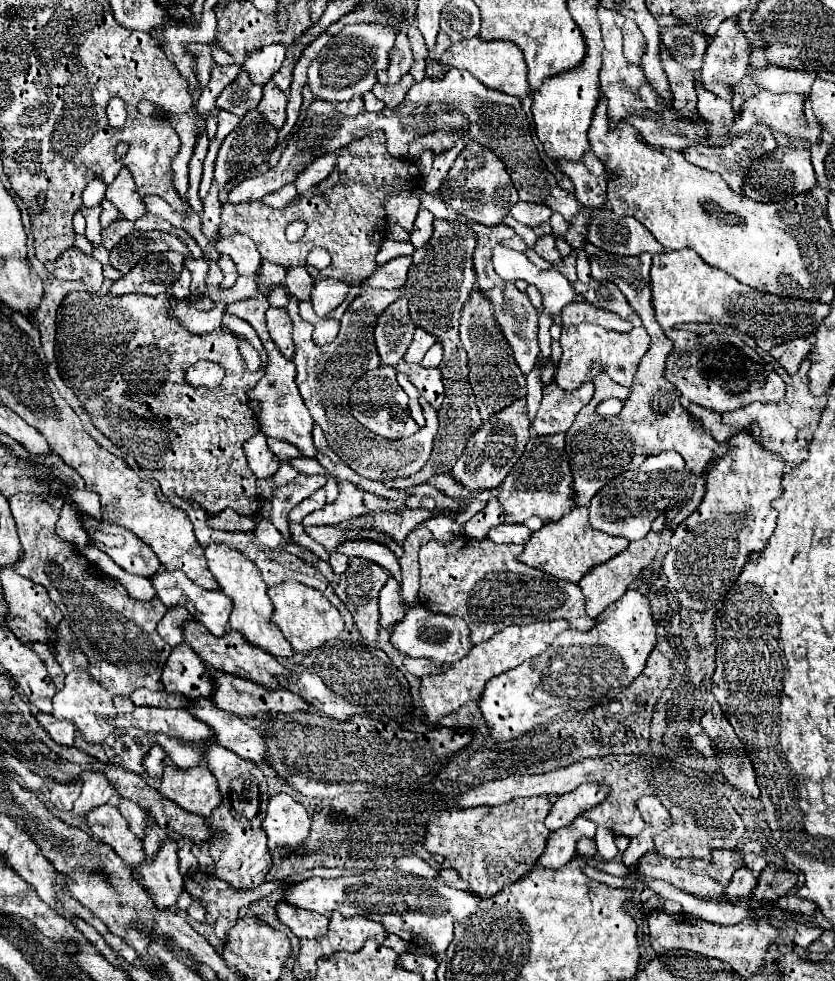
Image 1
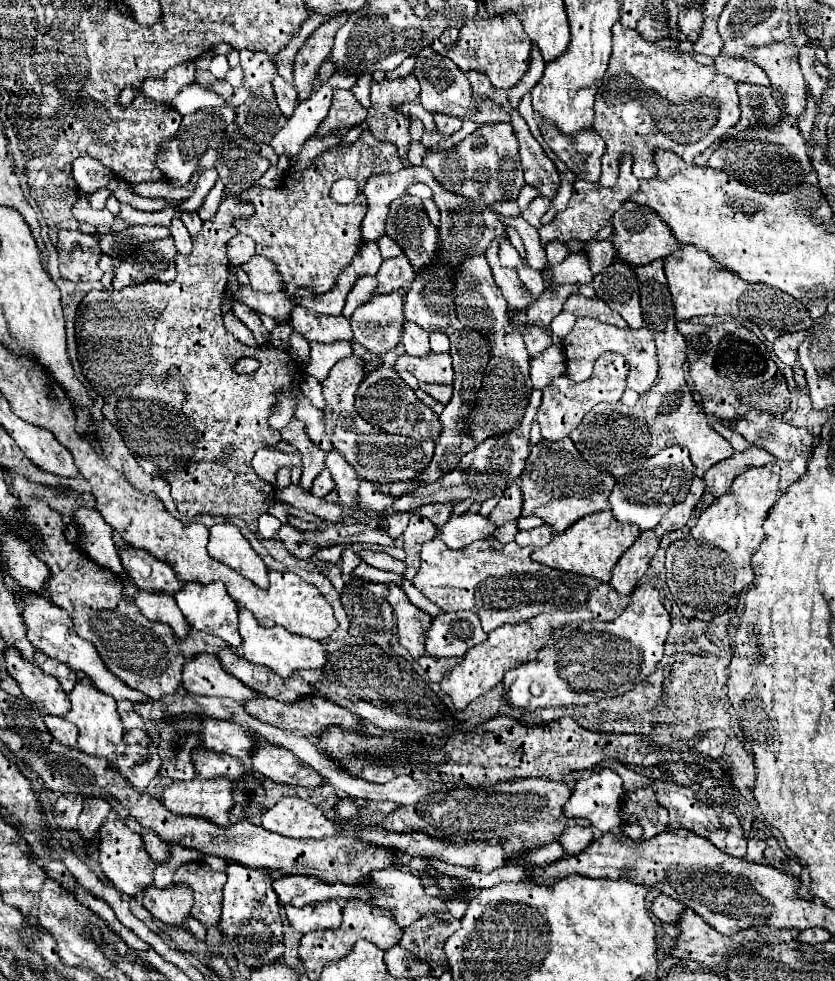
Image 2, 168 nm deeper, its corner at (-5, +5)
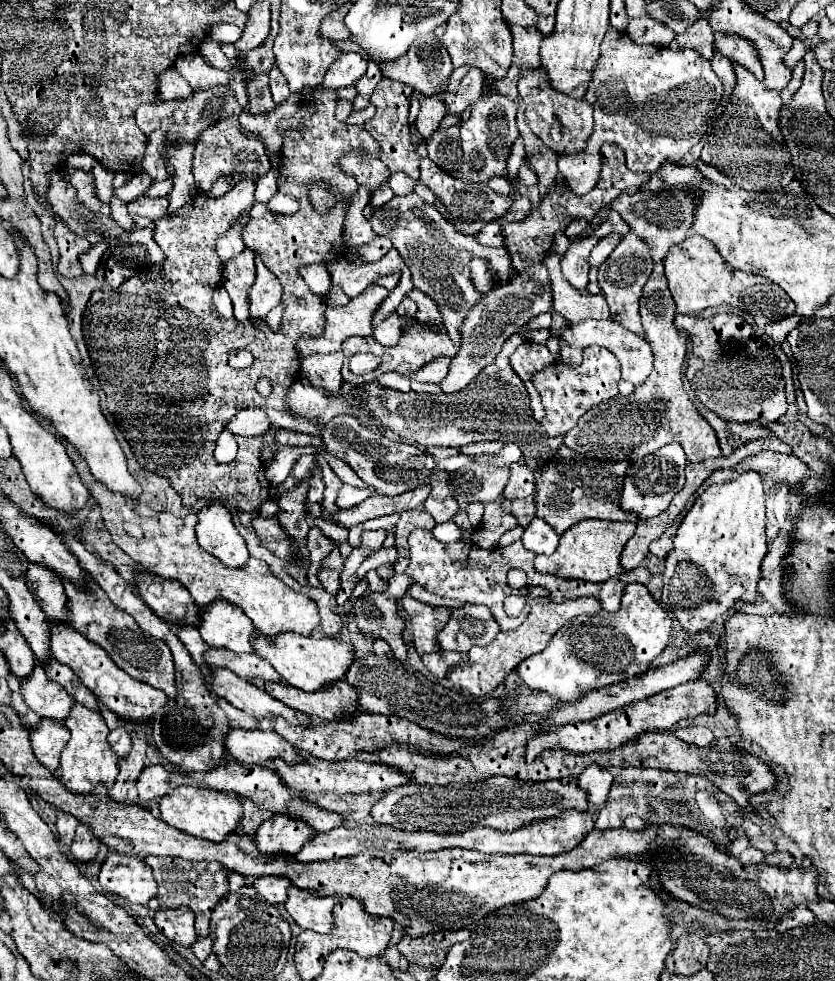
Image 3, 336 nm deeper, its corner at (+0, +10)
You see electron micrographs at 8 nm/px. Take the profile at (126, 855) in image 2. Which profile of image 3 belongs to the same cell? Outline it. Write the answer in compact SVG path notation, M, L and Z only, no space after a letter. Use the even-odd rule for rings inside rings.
M109 851L107 859L103 861L99 885L105 893L119 895L131 903L141 905L157 895L153 869L143 859L131 855L117 855L117 851Z

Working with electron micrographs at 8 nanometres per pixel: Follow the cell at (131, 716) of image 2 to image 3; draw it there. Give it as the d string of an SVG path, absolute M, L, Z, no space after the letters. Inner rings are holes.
M117 727L109 733L109 743L113 747L113 751L119 755L119 757L125 757L131 749L131 737L127 733L125 727Z

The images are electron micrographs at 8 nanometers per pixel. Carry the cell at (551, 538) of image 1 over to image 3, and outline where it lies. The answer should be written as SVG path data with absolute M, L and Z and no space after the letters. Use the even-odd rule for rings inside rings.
M585 519L565 531L559 539L559 547L553 555L537 555L535 569L541 573L553 573L563 579L585 579L585 581L607 581L623 573L619 565L619 555L625 543L635 533L633 521L603 521L603 519Z

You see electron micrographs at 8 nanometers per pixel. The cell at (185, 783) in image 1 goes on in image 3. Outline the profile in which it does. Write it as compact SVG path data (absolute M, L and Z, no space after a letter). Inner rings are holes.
M179 785L175 789L171 789L169 795L163 795L159 801L159 809L161 809L161 819L167 821L169 825L201 837L201 839L209 839L209 841L223 841L223 837L231 831L237 829L237 823L243 815L241 803L237 795L229 795L217 789L209 789L209 787L193 787L193 785Z

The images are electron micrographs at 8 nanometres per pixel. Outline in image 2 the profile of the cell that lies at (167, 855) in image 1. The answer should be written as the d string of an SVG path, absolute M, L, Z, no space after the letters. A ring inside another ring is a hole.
M148 888L144 896L146 910L160 922L168 926L184 926L192 910L192 892L190 888Z

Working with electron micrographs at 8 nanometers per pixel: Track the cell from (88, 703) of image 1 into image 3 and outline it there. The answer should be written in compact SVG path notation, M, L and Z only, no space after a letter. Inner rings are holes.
M75 703L71 707L69 717L65 719L67 729L71 731L71 739L65 745L65 751L61 753L61 781L63 785L73 793L91 793L97 783L105 783L105 787L111 787L119 775L119 757L111 749L107 735L109 727L103 721L103 715L99 711L89 711L89 707Z

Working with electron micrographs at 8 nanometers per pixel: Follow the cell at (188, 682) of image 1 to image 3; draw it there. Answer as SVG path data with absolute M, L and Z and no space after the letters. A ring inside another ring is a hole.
M213 667L213 675L205 675L209 679L209 689L213 695L227 699L237 709L243 709L251 715L255 715L259 721L269 715L281 715L293 725L307 725L309 717L305 713L299 713L285 703L273 699L263 689L253 687L253 683L245 683L245 679L237 679L233 671L227 667Z

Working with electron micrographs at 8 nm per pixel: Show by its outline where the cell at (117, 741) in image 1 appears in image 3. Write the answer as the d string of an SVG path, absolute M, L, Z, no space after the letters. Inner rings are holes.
M145 765L135 781L141 803L157 801L169 791L169 771L163 765Z

